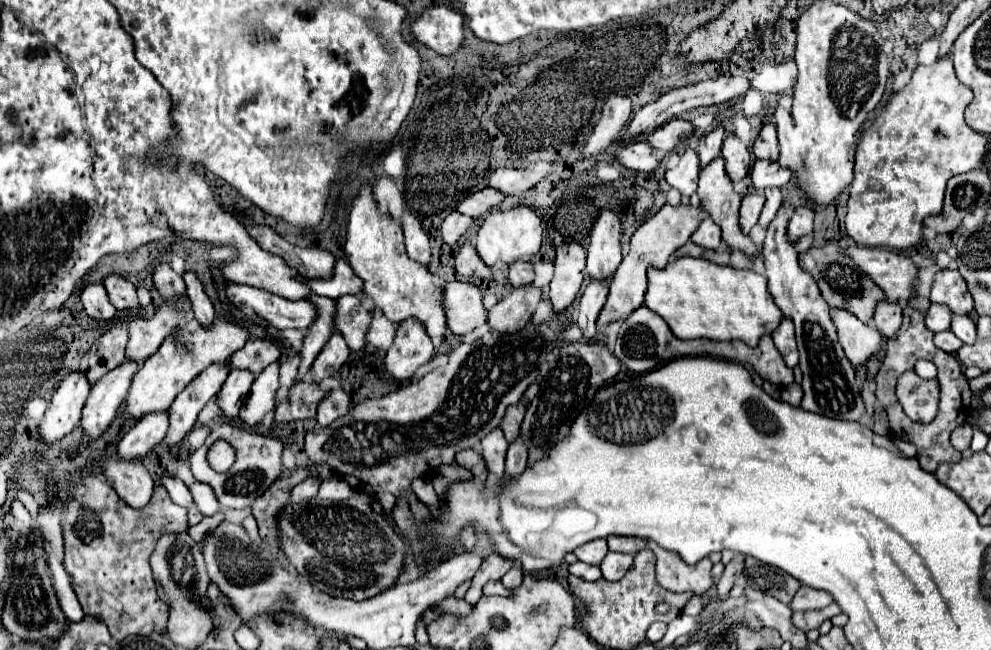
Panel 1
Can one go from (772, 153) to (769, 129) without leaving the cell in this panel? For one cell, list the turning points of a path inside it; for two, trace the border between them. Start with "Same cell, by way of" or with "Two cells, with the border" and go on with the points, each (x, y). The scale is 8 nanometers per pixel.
Same cell, by way of (772, 141)

